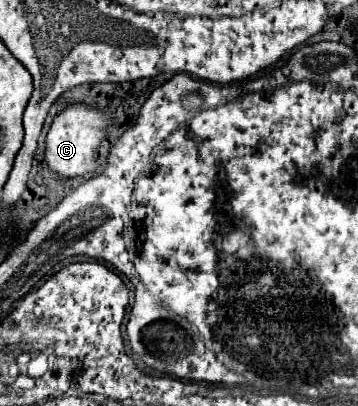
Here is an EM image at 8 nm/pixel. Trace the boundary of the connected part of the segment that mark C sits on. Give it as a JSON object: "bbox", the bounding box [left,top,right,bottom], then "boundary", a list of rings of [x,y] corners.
{"bbox":[46,106,110,178],"boundary":[[[68,106],[52,122],[46,136],[46,162],[52,172],[62,178],[92,176],[98,172],[96,156],[100,154],[100,144],[104,140],[104,130],[110,126],[110,116],[96,110],[94,106]]]}

